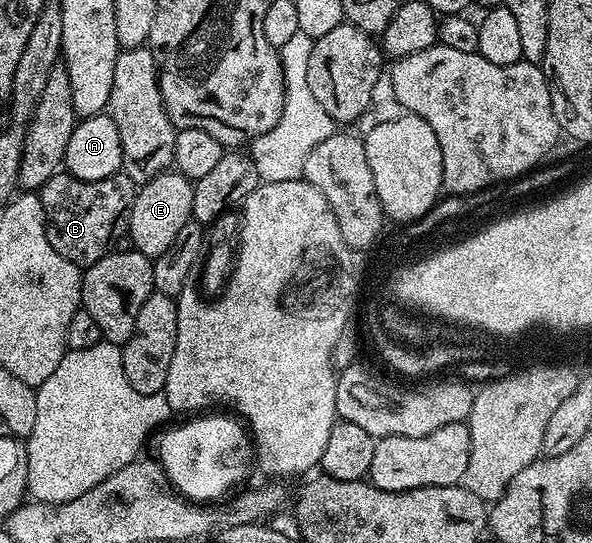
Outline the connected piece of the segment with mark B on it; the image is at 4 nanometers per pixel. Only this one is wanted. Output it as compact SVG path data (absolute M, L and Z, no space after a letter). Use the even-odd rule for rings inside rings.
M65 171L55 173L48 183L44 183L40 190L40 196L46 212L46 234L52 247L64 255L76 266L85 267L96 263L104 254L115 248L116 242L127 236L132 215L132 203L136 199L139 186L124 172L112 175L108 179L96 179L95 181L81 181Z

